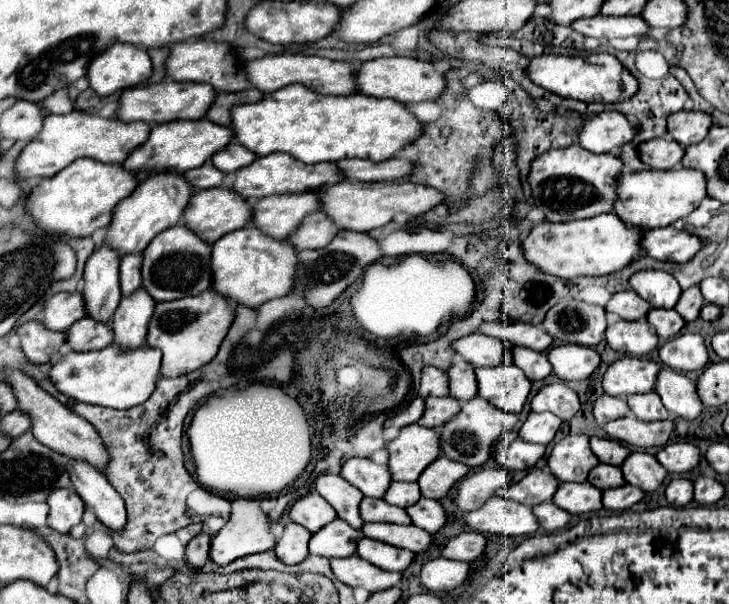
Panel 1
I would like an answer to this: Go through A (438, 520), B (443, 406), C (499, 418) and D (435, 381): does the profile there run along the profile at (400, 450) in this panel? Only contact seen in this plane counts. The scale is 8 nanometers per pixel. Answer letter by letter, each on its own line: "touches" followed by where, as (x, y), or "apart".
A: apart
B: touches (428, 427)
C: touches (439, 442)
D: apart

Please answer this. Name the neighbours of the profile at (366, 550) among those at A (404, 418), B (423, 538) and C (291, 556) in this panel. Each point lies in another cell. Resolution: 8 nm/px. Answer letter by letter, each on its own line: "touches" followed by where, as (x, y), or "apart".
A: apart
B: touches (391, 545)
C: apart

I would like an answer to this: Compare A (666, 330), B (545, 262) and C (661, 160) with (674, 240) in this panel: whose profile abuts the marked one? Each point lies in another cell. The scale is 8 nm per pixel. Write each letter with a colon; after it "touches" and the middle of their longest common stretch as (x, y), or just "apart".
A: apart
B: touches (639, 242)
C: apart

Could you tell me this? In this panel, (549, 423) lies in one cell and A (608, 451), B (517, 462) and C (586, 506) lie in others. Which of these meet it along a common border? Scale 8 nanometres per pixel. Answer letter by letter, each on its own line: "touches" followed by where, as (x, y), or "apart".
A: apart
B: touches (531, 441)
C: apart

